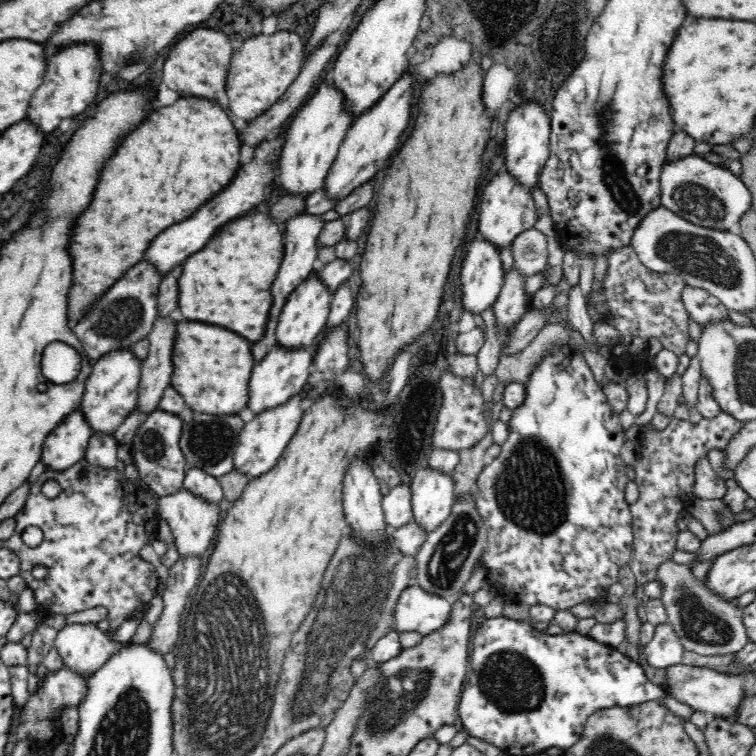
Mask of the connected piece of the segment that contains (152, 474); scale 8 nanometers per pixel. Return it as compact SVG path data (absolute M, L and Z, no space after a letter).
M158 409L145 418L130 444L131 452L134 454L133 464L141 480L152 492L162 497L184 489L183 480L187 473L187 466L179 445L182 424L183 421L178 415Z

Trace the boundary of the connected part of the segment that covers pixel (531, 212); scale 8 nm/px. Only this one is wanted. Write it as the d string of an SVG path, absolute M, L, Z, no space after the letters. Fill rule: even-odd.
M503 167L488 183L482 194L478 212L478 237L492 243L498 251L501 251L510 246L518 234L534 227L537 220L537 208L533 196L522 185L518 185L514 177Z

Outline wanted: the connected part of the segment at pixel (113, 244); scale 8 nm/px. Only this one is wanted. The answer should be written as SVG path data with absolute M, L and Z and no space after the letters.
M202 97L180 98L174 106L156 110L120 144L104 166L94 200L72 234L70 254L74 260L74 284L68 294L70 323L75 324L94 300L98 300L129 268L143 260L148 240L154 240L168 226L192 216L202 204L214 198L214 194L220 194L234 180L240 166L242 145L222 106Z

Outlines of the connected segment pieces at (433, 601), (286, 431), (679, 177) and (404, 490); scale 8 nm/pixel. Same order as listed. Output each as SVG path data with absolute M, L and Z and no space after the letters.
M418 585L409 586L400 594L395 607L396 631L414 631L422 636L427 636L436 630L441 630L448 624L452 610L452 604L446 598L429 594Z
M294 395L285 405L262 411L251 422L245 422L235 444L233 469L255 480L271 471L278 464L282 451L296 434L304 414L305 405L306 403L300 395Z
M690 155L666 163L659 178L661 205L695 226L715 231L740 233L739 224L752 206L748 187L725 166L711 163L704 157Z
M398 484L382 501L385 522L391 530L396 530L413 520L410 502L410 487Z

